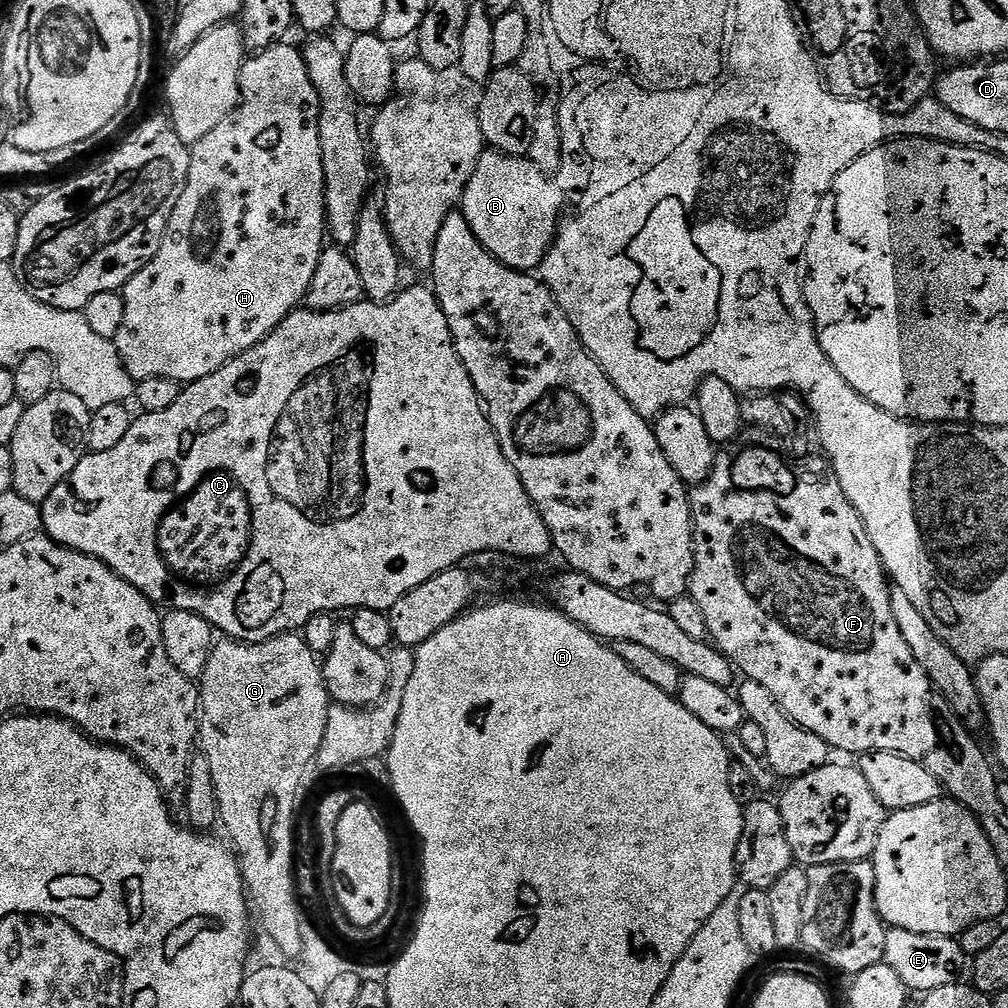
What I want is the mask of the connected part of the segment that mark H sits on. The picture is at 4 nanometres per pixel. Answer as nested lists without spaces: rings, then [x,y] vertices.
[[[277,42],[272,47],[267,48],[265,52],[257,52],[251,58],[245,59],[244,65],[240,68],[240,104],[236,107],[236,111],[232,113],[228,119],[224,120],[218,126],[214,126],[214,130],[210,130],[210,134],[206,134],[206,138],[202,138],[202,142],[191,145],[190,151],[190,174],[186,186],[182,190],[182,194],[178,198],[178,202],[174,206],[174,210],[168,219],[166,226],[166,234],[162,238],[162,242],[158,246],[158,254],[154,254],[154,258],[149,264],[144,264],[133,274],[128,283],[122,289],[124,305],[126,306],[126,314],[122,318],[122,330],[118,330],[114,341],[118,354],[124,363],[124,369],[132,375],[133,381],[139,382],[146,378],[170,378],[177,382],[191,382],[201,380],[210,374],[214,374],[214,370],[218,370],[236,356],[241,356],[246,350],[250,350],[258,342],[262,342],[265,336],[272,333],[272,329],[280,324],[290,312],[295,312],[301,307],[302,301],[307,297],[310,290],[310,278],[314,278],[314,269],[318,266],[318,258],[320,253],[326,247],[326,217],[324,214],[324,171],[322,170],[322,142],[320,141],[320,99],[314,90],[314,82],[310,82],[310,74],[306,70],[306,62],[304,61],[303,51],[299,47],[291,48],[288,42]]]

